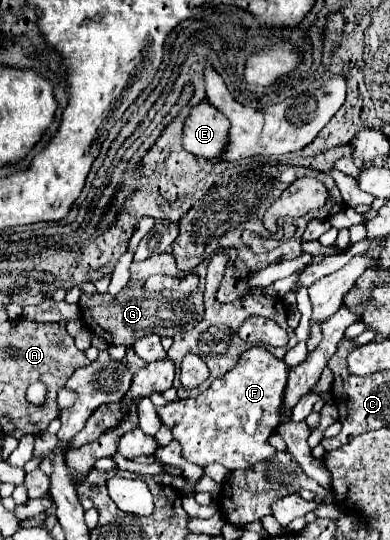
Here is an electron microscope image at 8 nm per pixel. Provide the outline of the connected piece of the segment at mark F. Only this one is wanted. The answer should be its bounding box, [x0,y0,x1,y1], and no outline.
[155,345,291,471]

